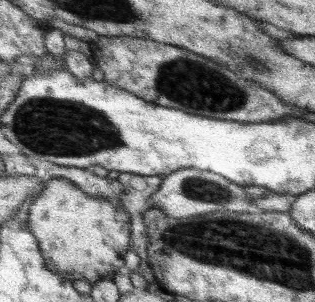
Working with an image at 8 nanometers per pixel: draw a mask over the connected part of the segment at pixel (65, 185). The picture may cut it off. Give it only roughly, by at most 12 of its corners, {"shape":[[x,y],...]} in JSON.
{"shape":[[49,179],[27,226],[51,270],[93,285],[131,248],[130,214]]}

